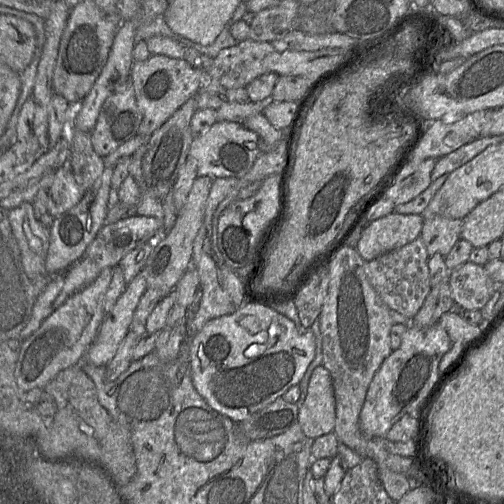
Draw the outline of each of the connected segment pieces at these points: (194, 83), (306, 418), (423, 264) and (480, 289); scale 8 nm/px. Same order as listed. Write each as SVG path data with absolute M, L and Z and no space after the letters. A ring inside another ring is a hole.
M152 54L147 60L134 61L131 81L142 112L138 134L150 137L181 105L197 94L205 82L205 72L184 59Z
M321 365L311 374L307 395L298 409L297 422L308 438L315 439L333 432L335 419L335 397L331 376Z
M419 236L411 243L385 253L365 264L366 277L383 303L408 319L418 313L431 290L428 253Z
M466 262L450 272L449 286L454 302L465 310L481 310L495 292L495 282L486 273L484 265L472 262Z

